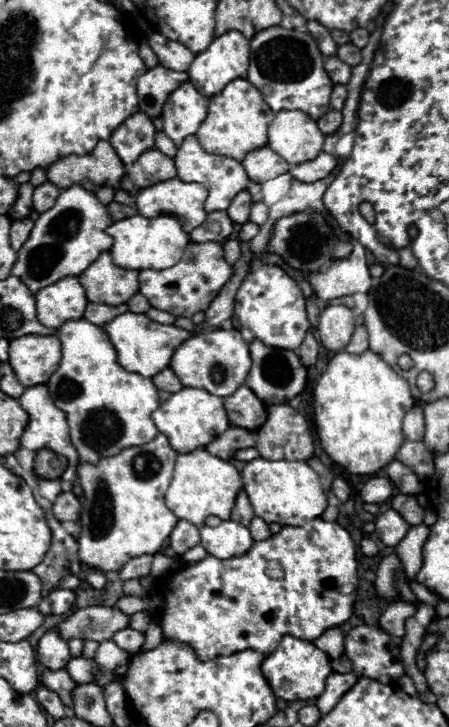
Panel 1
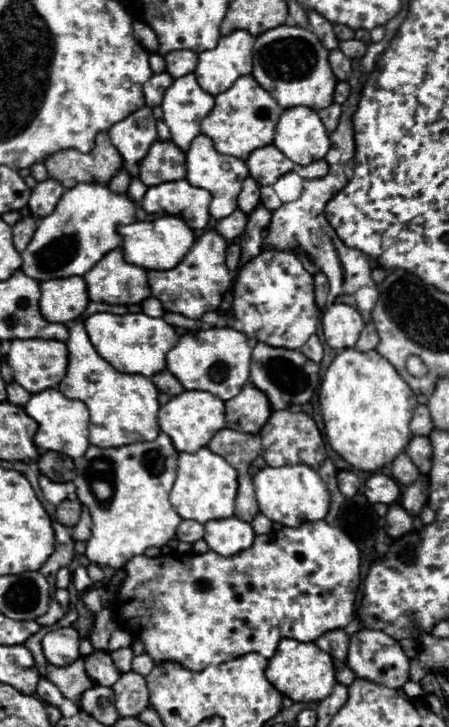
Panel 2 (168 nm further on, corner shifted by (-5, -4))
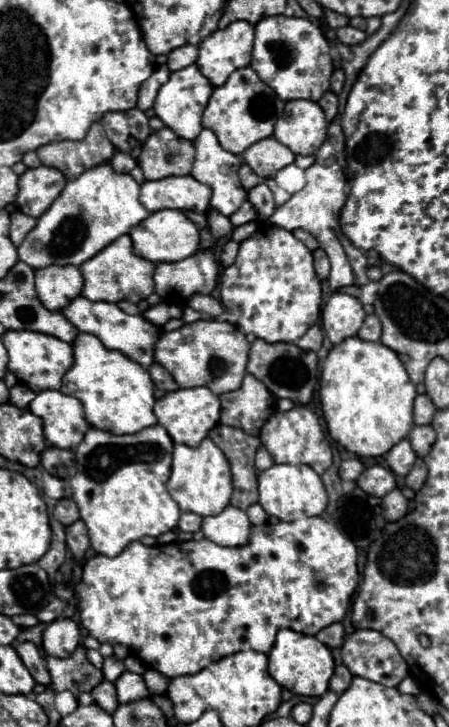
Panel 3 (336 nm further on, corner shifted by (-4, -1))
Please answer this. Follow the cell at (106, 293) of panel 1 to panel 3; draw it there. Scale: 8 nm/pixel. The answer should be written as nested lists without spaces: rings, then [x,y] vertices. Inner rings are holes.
[[[121,235],[117,241],[107,245],[101,253],[97,253],[89,261],[85,261],[79,269],[81,269],[83,279],[85,279],[81,295],[87,297],[89,301],[117,303],[121,299],[129,299],[129,301],[137,303],[153,293],[155,263],[133,253],[133,243],[131,243],[129,235]]]

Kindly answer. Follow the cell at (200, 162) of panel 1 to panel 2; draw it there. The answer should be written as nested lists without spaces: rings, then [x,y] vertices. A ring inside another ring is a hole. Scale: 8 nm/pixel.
[[[200,134],[192,140],[190,150],[186,152],[186,170],[188,170],[186,180],[192,186],[200,186],[212,194],[212,202],[210,202],[210,216],[212,218],[216,218],[216,220],[226,218],[238,208],[236,200],[238,200],[240,190],[242,190],[242,182],[248,178],[248,168],[244,164],[244,160],[216,152],[212,146],[212,140],[208,136]]]

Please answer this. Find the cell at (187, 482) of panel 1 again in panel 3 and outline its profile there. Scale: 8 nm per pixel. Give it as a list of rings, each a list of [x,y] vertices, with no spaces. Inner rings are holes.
[[[205,437],[197,447],[175,445],[167,489],[183,511],[191,511],[201,517],[221,513],[229,505],[231,493],[233,493],[231,469],[223,451],[209,437]]]

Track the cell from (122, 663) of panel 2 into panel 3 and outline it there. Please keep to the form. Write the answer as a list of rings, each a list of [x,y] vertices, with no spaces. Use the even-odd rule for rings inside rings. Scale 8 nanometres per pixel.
[[[107,657],[103,661],[103,669],[101,671],[103,671],[103,675],[105,675],[107,681],[115,681],[125,671],[125,667],[123,667],[123,661],[119,661],[115,657]]]

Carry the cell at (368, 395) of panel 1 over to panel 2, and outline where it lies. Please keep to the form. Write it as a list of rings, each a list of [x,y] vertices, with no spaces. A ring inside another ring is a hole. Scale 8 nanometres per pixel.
[[[342,350],[324,374],[318,398],[326,440],[352,468],[380,472],[406,450],[406,444],[412,438],[408,424],[418,400],[394,366],[376,350]]]

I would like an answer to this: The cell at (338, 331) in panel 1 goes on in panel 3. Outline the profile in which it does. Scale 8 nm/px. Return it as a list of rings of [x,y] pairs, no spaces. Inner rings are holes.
[[[333,293],[331,299],[325,303],[323,313],[323,331],[333,345],[345,341],[347,337],[355,337],[365,321],[363,305],[357,297],[347,293]]]

